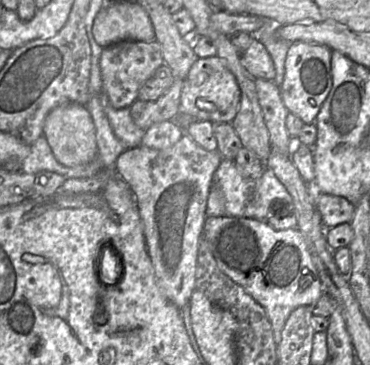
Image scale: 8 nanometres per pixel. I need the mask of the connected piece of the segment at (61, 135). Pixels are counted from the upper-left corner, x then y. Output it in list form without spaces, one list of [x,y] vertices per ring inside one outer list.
[[[67,102],[52,109],[45,118],[43,135],[57,161],[66,167],[92,162],[98,156],[96,129],[86,106]]]

